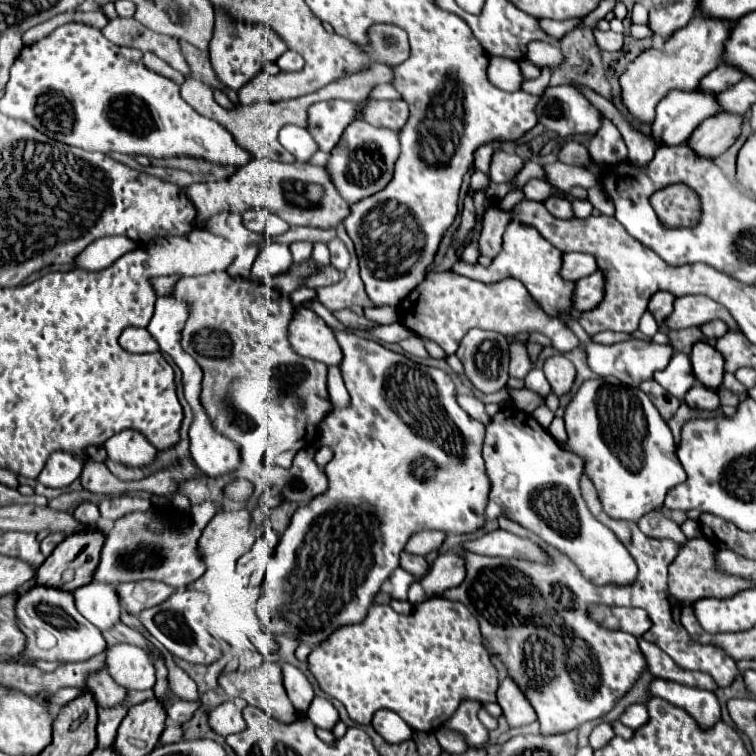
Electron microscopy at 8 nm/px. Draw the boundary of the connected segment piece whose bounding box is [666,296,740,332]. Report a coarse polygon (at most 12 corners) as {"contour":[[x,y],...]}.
{"contour":[[682,296],[666,320],[668,330],[724,320],[740,330],[722,304],[708,296]]}

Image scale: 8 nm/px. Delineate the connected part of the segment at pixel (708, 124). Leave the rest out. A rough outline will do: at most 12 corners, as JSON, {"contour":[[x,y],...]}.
{"contour":[[716,114],[686,140],[702,158],[718,158],[740,136],[742,116]]}

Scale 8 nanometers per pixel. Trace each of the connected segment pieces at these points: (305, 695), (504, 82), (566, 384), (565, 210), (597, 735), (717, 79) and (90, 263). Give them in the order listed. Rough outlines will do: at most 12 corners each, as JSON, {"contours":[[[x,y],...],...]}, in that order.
{"contours":[[[292,664],[282,678],[294,708],[304,714],[314,698],[308,678]],[[490,56],[488,80],[516,92],[522,72],[516,60]],[[556,354],[544,362],[544,374],[556,396],[572,388],[576,370]],[[548,196],[544,206],[556,218],[572,218],[570,200]],[[598,724],[590,734],[594,750],[614,736],[610,724]],[[720,64],[700,80],[700,90],[724,92],[746,74]],[[124,236],[98,238],[74,258],[80,270],[102,270],[136,244]]]}

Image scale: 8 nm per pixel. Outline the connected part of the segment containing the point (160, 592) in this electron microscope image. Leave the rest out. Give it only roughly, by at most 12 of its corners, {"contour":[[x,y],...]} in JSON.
{"contour":[[156,580],[118,586],[130,614],[158,606],[176,588]]}

